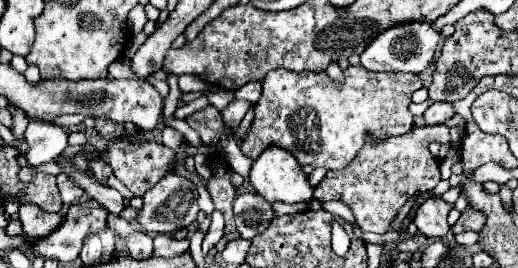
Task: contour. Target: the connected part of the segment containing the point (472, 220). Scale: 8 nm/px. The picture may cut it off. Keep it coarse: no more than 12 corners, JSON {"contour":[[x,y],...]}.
{"contour":[[467,210],[451,226],[453,234],[479,232],[485,218],[481,212]]}

